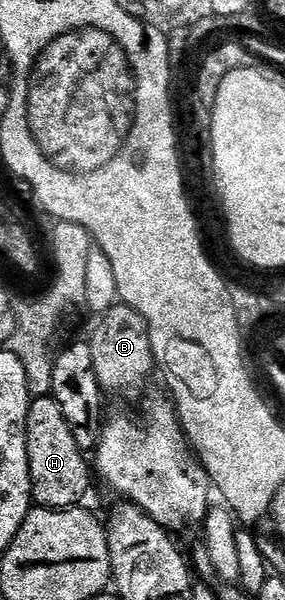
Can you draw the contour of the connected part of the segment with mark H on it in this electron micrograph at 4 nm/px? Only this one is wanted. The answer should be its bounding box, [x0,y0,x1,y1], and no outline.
[26,397,92,509]

